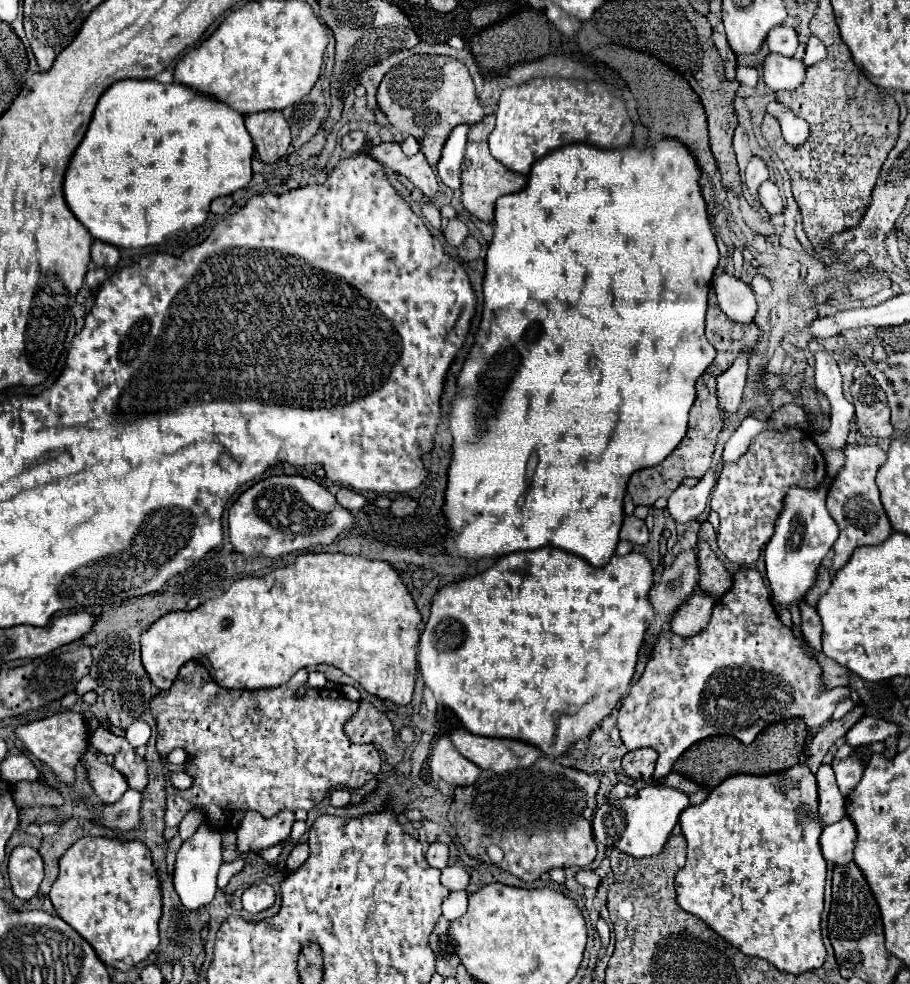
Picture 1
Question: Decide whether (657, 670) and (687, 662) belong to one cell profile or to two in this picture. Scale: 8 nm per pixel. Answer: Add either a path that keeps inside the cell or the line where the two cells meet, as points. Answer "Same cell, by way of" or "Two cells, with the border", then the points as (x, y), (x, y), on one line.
Same cell, by way of (668, 661)

